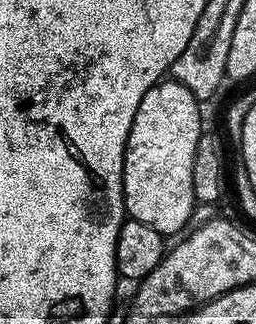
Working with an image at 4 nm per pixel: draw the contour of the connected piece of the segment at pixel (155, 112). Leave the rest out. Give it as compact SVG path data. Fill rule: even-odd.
M169 77L156 83L151 89L147 89L143 101L139 101L139 109L135 109L135 121L131 121L131 133L127 137L123 165L125 209L128 218L143 221L143 225L151 225L151 229L155 229L166 237L173 237L184 232L190 226L189 218L193 215L193 207L195 208L193 166L195 165L195 149L203 133L201 107L202 104L189 89L178 83L176 79Z

